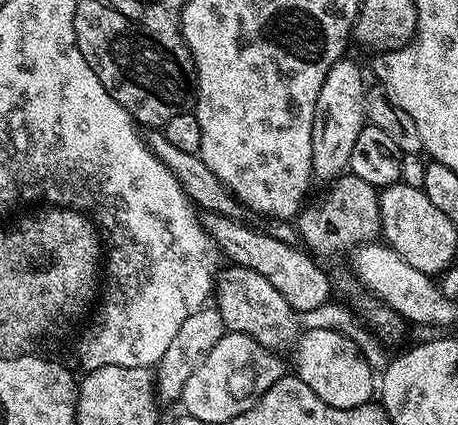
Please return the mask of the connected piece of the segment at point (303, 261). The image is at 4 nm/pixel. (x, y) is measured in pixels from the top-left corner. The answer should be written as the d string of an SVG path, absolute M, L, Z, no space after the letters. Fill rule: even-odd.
M205 211L202 219L204 228L212 235L221 253L227 259L229 256L232 259L229 261L235 267L249 268L262 274L262 278L266 278L266 282L270 282L270 286L274 286L274 290L278 290L278 294L282 294L282 298L286 298L286 302L290 302L297 313L314 310L314 306L322 306L333 295L327 274L316 265L317 257L309 254L303 247L278 242L278 238L274 238L266 230L260 229L259 232L256 228L239 224L241 221L234 216Z

